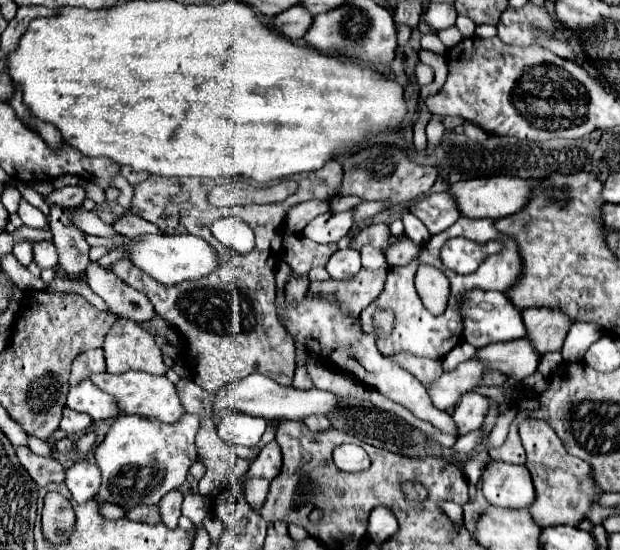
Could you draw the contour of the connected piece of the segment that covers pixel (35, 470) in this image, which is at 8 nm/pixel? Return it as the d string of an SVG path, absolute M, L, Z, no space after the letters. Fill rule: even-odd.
M16 447L16 455L38 487L64 481L64 467L54 457L40 457L28 447Z

